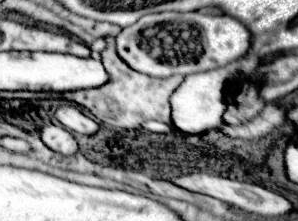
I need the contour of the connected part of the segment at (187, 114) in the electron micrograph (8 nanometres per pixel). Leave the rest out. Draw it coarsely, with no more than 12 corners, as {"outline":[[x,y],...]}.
{"outline":[[238,66],[188,74],[174,90],[172,124],[204,134],[224,124],[222,88]]}

